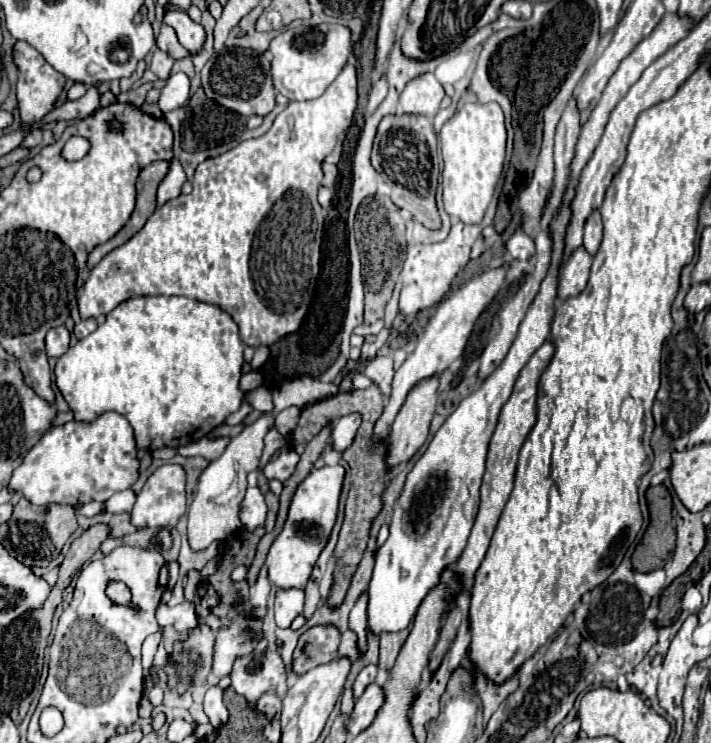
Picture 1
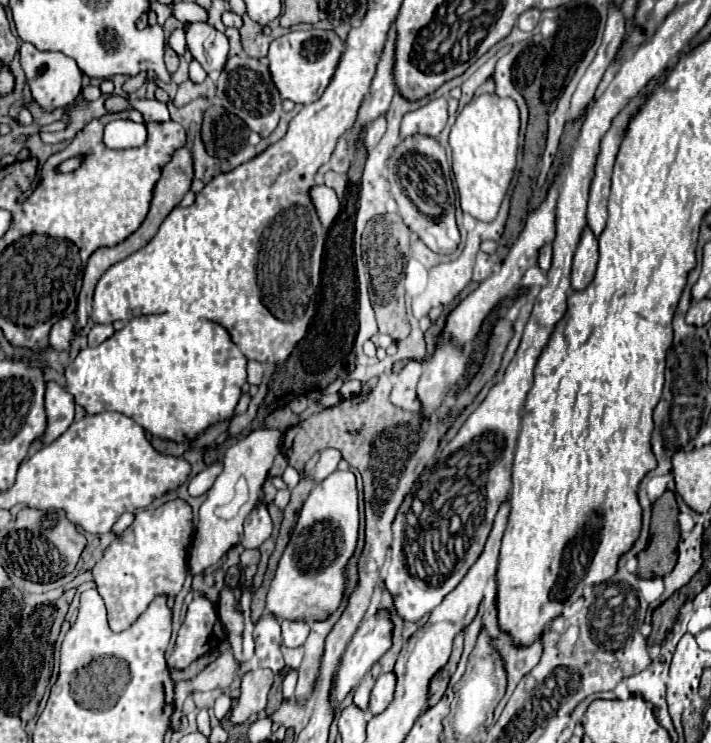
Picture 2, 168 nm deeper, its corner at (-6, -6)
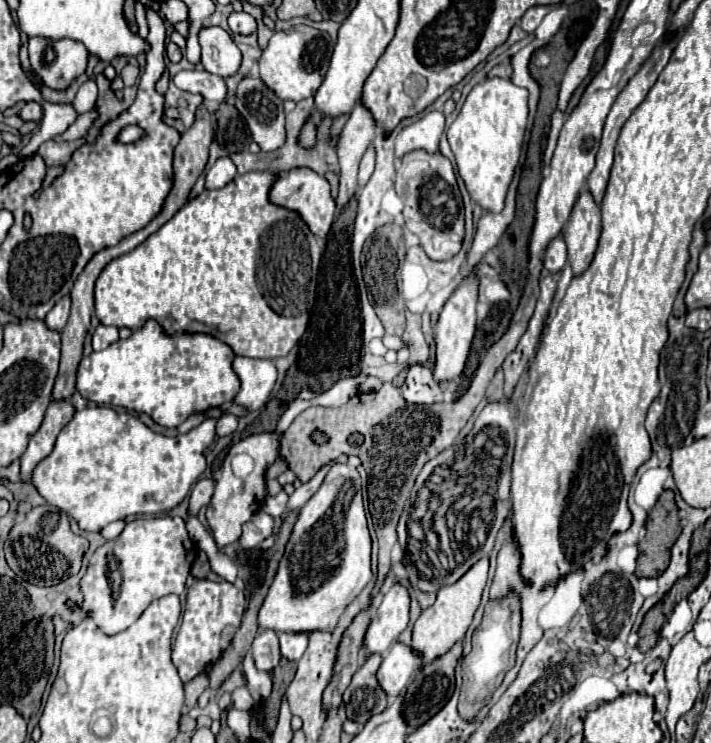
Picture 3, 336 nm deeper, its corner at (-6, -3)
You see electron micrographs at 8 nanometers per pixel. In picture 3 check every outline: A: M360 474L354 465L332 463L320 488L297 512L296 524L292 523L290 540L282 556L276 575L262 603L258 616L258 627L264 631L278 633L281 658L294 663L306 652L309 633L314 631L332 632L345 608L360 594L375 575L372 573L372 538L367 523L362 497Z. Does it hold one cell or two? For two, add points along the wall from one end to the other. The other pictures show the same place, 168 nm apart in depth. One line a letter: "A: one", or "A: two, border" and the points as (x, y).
A: two, border (278, 633), (288, 632), (296, 634), (301, 631), (308, 633)

